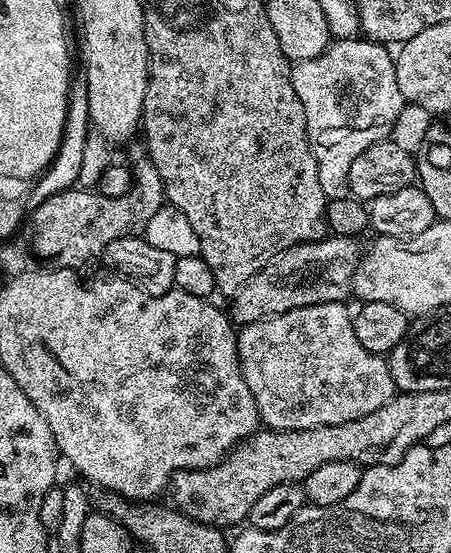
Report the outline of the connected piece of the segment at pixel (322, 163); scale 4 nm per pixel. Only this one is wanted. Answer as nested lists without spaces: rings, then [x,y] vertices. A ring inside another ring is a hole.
[[[366,38],[335,40],[317,58],[294,61],[291,81],[305,110],[321,190],[325,190],[328,200],[350,196],[349,166],[353,166],[353,158],[377,141],[388,139],[395,119],[405,109],[388,45]]]

